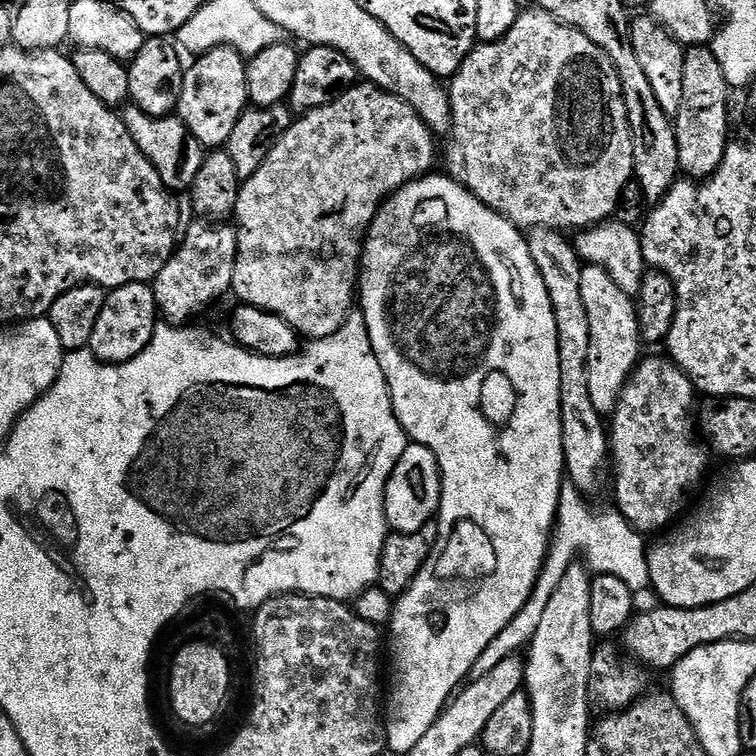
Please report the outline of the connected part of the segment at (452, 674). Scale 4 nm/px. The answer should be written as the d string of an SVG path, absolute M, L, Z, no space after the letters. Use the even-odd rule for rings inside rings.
M429 174L419 177L404 185L388 197L366 237L362 271L358 281L358 308L362 313L374 354L384 371L388 383L388 393L392 396L392 409L398 422L404 428L409 441L426 446L436 455L440 463L440 475L448 472L448 492L440 490L440 510L444 520L492 520L488 528L496 532L496 552L500 552L500 572L492 574L492 580L480 588L480 612L424 612L424 608L436 608L440 600L432 596L432 604L424 604L420 596L412 600L408 596L408 612L400 612L400 620L404 624L420 624L420 628L412 628L412 632L404 632L408 640L412 640L412 656L408 656L408 684L404 684L404 692L412 692L412 696L396 696L396 724L392 724L392 739L386 744L396 744L396 754L407 754L408 744L419 740L441 716L446 705L453 699L454 693L465 683L469 673L490 642L518 615L532 599L537 591L536 583L540 580L540 571L544 568L544 559L548 556L548 535L554 531L554 521L559 510L560 488L566 483L564 471L564 447L562 446L562 422L560 421L560 355L558 354L558 330L554 310L550 302L550 294L546 290L546 282L534 262L528 249L529 241L524 240L525 233L517 228L511 220L501 216L493 208L487 208L474 193L468 191L459 179L451 180L448 176ZM412 604L420 604L420 620L412 620Z

